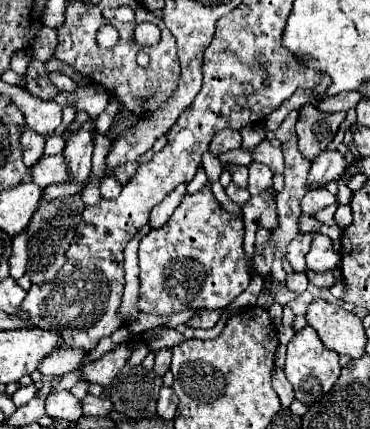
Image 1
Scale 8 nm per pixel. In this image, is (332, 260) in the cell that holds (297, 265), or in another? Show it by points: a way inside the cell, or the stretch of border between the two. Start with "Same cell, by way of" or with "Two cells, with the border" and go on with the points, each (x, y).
Two cells, with the border (307, 269), (305, 257), (306, 254), (310, 251), (310, 246), (312, 240), (315, 238), (315, 235)

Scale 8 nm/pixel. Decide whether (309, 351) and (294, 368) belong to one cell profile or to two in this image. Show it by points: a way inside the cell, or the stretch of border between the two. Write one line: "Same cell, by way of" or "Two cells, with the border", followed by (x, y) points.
Same cell, by way of (302, 360)

